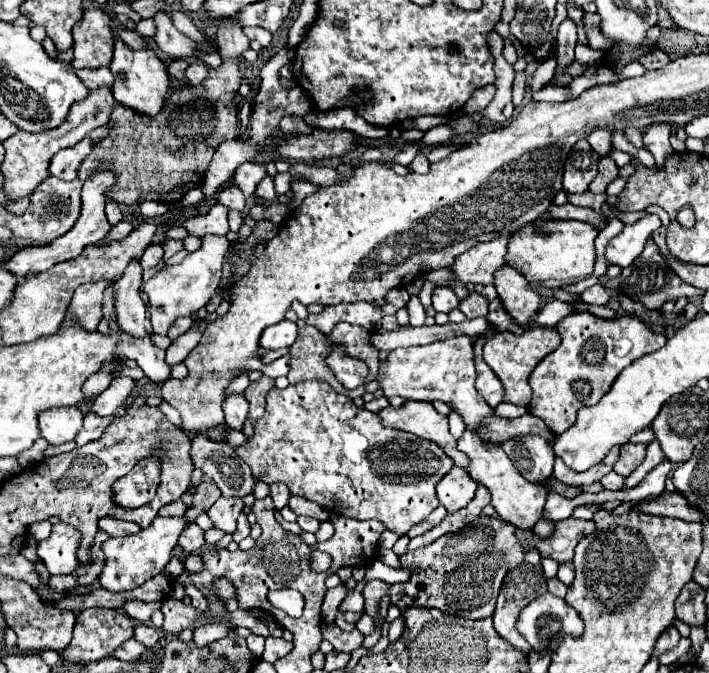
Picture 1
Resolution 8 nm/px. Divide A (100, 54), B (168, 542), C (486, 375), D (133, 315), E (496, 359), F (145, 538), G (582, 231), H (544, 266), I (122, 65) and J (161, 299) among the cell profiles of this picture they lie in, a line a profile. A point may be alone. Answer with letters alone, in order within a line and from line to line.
A
B F
C
D
E
G H
I
J

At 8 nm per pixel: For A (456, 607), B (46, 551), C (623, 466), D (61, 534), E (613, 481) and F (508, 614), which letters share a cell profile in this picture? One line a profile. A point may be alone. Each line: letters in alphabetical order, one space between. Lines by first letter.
A
B D
C
E
F

